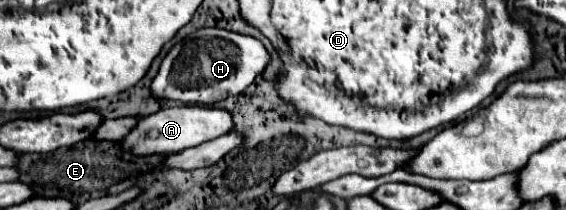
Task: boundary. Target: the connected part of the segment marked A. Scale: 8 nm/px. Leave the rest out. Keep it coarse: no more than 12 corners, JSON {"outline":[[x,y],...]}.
{"outline":[[161,109],[121,139],[135,155],[177,153],[233,129],[227,109]]}

